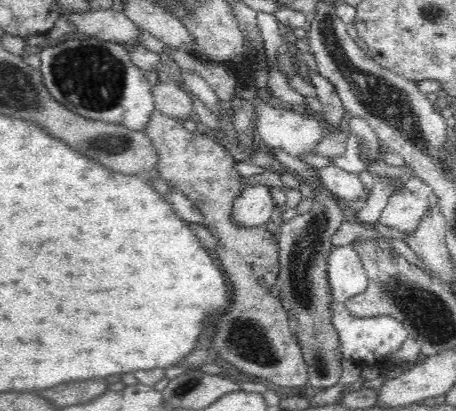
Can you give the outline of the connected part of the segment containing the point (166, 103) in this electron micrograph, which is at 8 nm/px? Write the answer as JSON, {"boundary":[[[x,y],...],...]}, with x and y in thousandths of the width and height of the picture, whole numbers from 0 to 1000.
{"boundary":[[[384,200],[333,207],[340,258],[357,277],[395,290],[414,290],[423,277],[421,238]]]}

